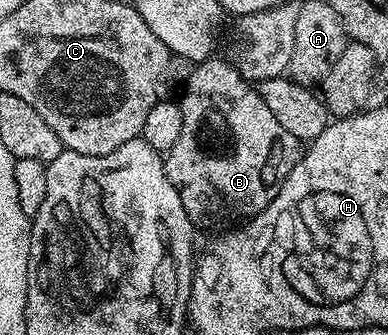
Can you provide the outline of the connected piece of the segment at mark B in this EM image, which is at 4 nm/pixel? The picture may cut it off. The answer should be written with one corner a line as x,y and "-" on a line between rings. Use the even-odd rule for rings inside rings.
211,58
194,65
181,93
180,103
184,127
180,130
176,146
165,153
164,159
168,178
180,194
180,202
184,202
191,225
218,224
221,220
242,222
263,212
268,202
280,194
284,178
292,174
292,166
296,166
303,154
303,141
288,134
288,130
284,130
280,122
272,118
272,110
264,106
264,98
260,98
257,87
247,82
225,58

